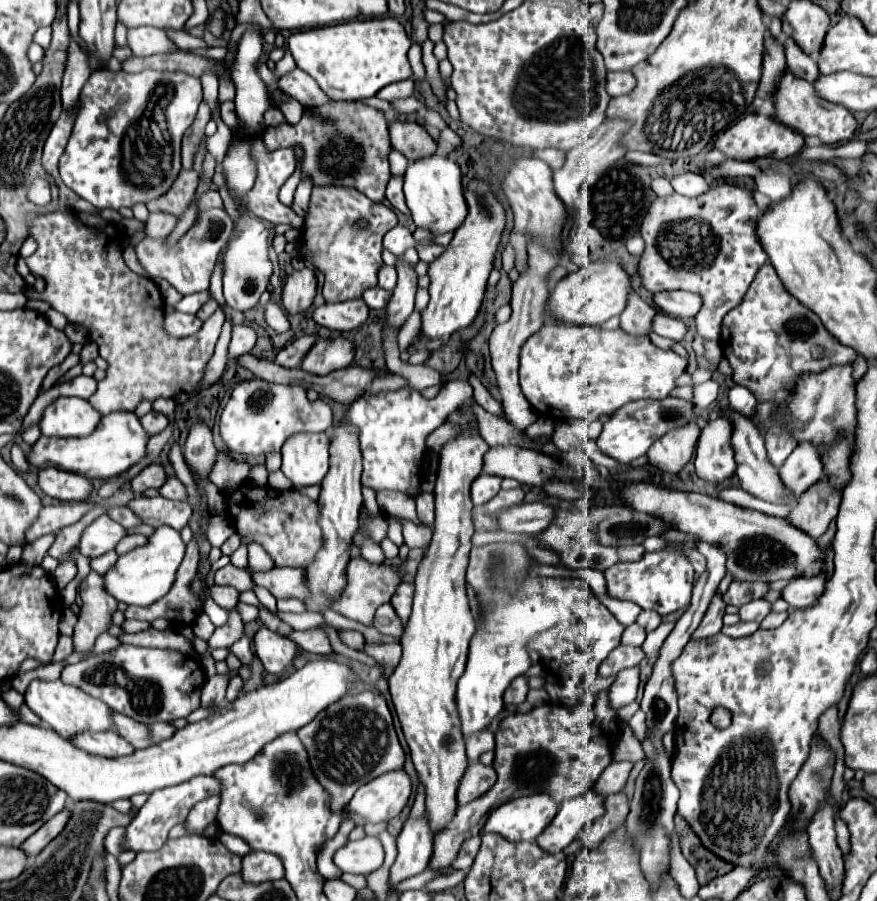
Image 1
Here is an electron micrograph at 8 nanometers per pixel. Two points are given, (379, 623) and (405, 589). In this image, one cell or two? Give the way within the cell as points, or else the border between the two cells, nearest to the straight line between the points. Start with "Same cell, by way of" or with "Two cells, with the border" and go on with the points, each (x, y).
Two cells, with the border (390, 602), (392, 604), (392, 607), (395, 609), (396, 615), (399, 615), (399, 618), (402, 620), (402, 623), (405, 626)

